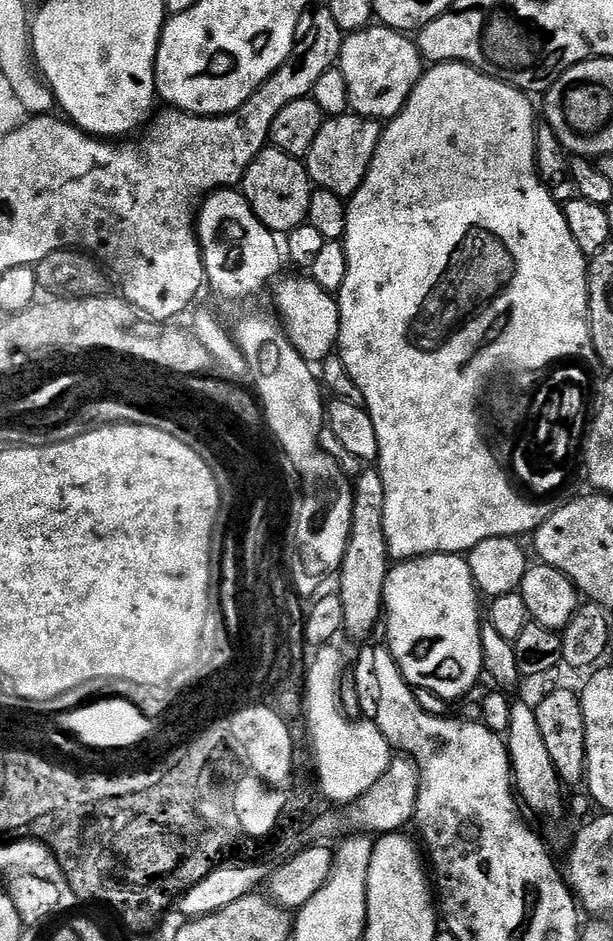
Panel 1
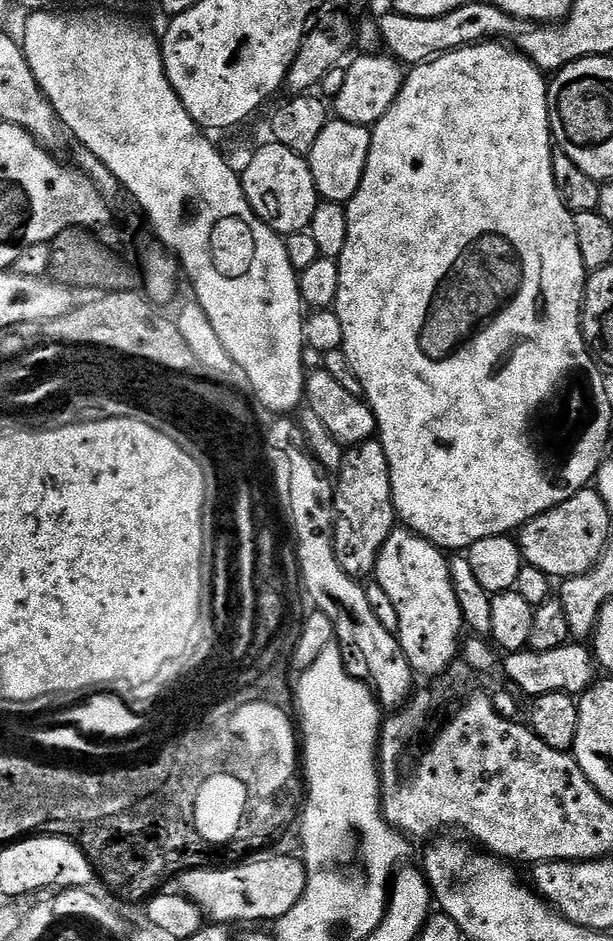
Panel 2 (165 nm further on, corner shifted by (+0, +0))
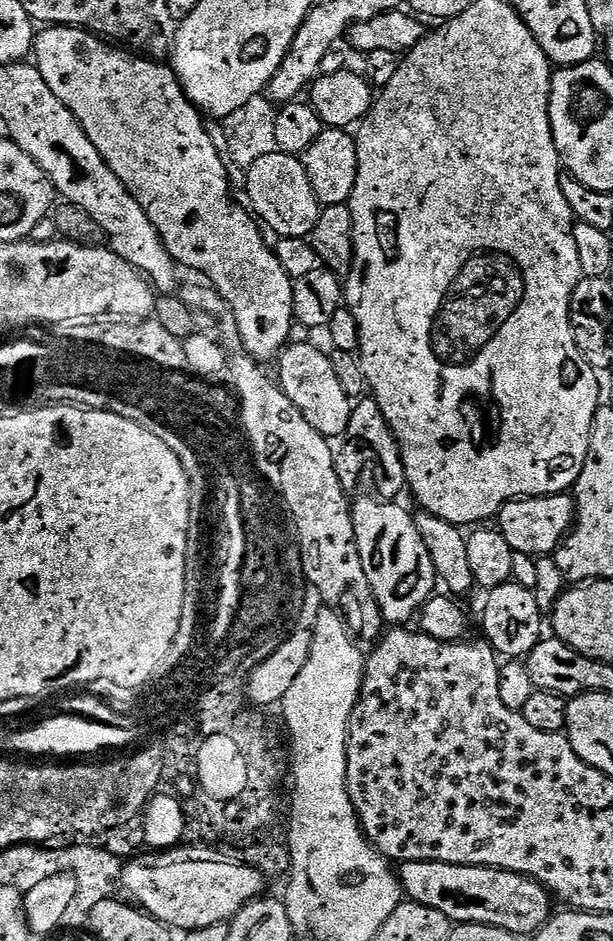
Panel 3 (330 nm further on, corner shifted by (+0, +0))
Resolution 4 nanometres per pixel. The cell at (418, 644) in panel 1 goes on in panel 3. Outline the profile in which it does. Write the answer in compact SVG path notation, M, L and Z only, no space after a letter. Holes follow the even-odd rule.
M368 496L352 504L352 521L362 570L366 570L366 582L370 582L372 597L378 602L385 621L392 626L404 626L437 591L434 562L430 562L430 554L422 542L422 534L418 534L413 513L399 508L399 503Z

